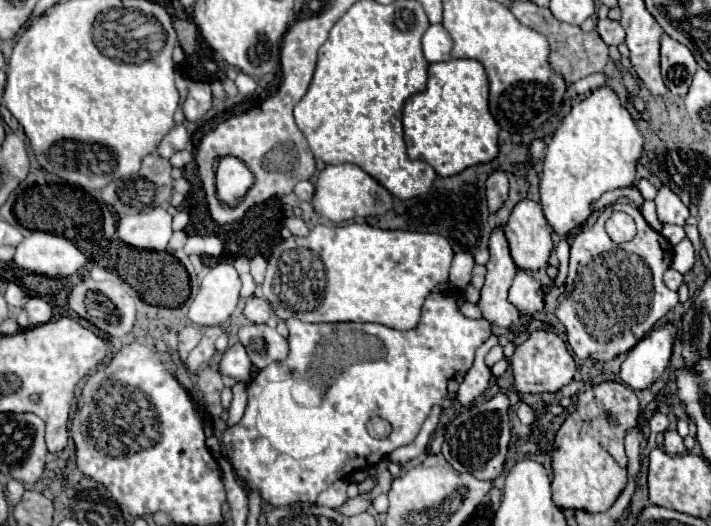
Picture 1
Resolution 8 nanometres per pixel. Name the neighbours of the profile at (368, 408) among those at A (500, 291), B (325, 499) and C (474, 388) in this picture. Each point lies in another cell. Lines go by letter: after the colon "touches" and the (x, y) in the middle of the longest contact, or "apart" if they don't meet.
A: touches (487, 322)
B: touches (328, 487)
C: touches (470, 366)

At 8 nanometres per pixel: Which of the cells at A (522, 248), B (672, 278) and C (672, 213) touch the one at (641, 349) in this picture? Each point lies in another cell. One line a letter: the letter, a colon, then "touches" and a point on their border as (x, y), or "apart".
A: apart
B: apart
C: apart

